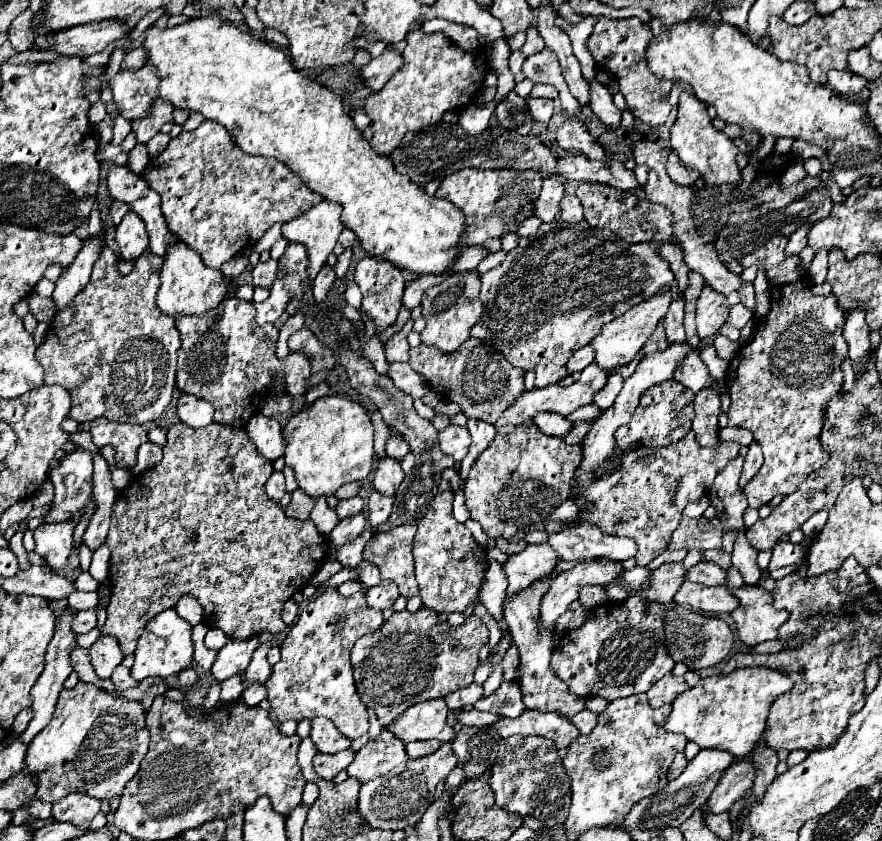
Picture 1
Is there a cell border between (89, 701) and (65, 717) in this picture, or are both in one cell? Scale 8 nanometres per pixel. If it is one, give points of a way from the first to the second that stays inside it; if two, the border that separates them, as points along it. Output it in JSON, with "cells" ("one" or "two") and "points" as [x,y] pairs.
{"cells":"one","points":[[75,709]]}

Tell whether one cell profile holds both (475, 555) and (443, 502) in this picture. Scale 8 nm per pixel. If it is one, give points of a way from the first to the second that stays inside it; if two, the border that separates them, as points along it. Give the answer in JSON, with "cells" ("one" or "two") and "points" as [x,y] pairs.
{"cells":"one","points":[[460,545],[454,528],[446,522]]}

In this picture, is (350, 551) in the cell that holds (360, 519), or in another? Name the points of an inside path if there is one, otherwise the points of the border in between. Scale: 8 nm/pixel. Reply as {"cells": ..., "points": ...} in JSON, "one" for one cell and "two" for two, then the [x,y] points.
{"cells":"two","points":[[337,547],[359,536],[366,528]]}

